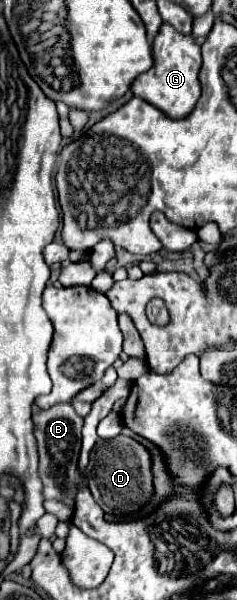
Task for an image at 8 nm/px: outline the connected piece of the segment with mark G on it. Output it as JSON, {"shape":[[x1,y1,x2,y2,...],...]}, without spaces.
{"shape":[[163,23,153,41,153,61,155,61,153,67,147,73,139,75,131,85,133,95,145,99,147,103,155,105,173,119,185,117,187,113,191,113,201,95,201,83,199,83,201,47,197,45,193,35,183,35,175,31,169,23]]}

